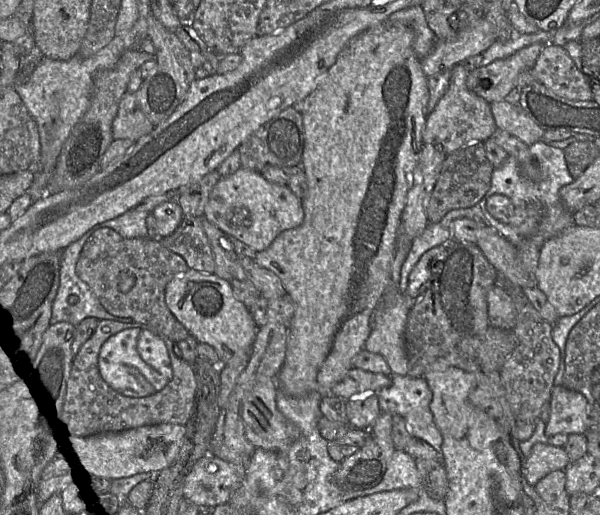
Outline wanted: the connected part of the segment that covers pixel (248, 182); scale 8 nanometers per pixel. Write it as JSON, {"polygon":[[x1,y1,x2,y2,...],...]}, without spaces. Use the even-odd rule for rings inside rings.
{"polygon":[[240,167,235,173,220,178,213,187,204,209,204,218,227,236,259,252,267,249,282,231,300,226,304,220,304,209,301,199,287,185,272,183,260,172]]}

